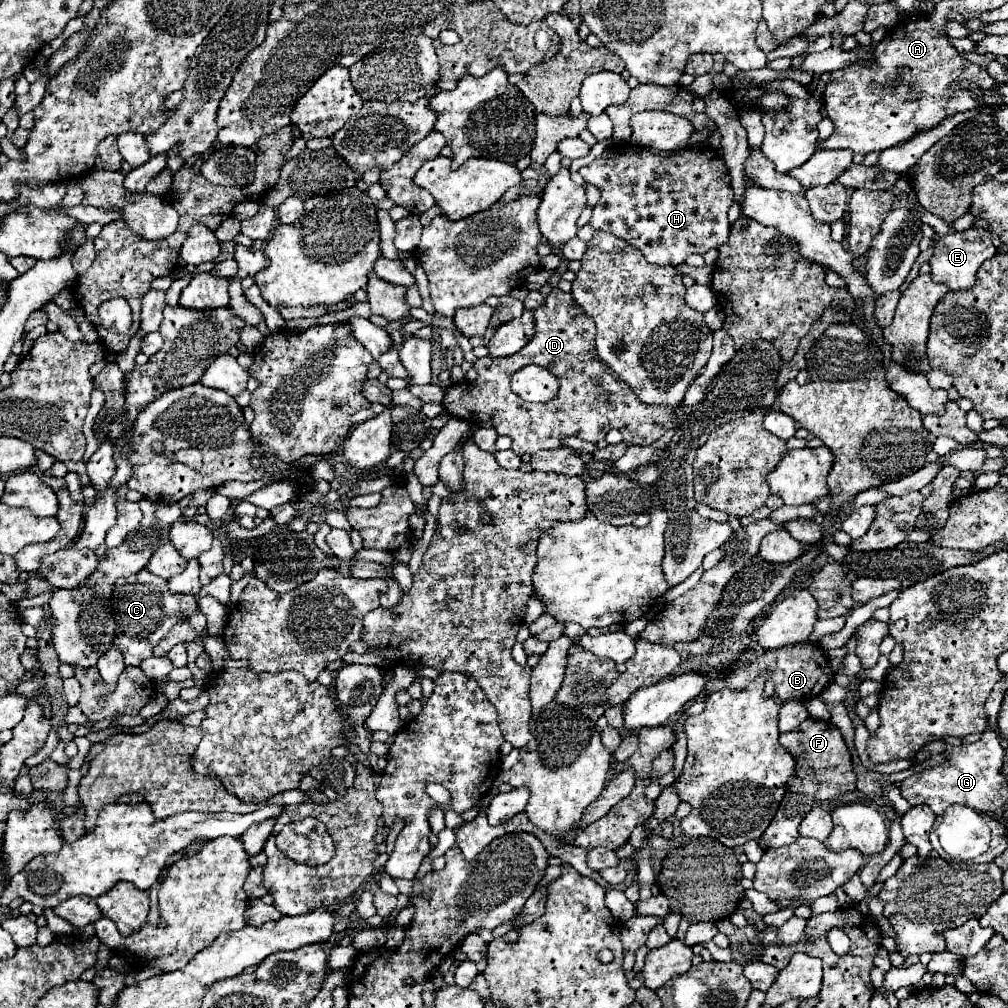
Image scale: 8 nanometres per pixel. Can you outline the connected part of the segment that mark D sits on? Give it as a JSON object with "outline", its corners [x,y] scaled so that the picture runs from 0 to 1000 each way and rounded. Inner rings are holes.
{"outline":[[[548,287],[548,291],[542,293],[540,301],[528,311],[530,334],[514,350],[500,356],[490,356],[492,366],[486,366],[486,372],[490,370],[494,374],[500,374],[512,370],[520,362],[536,362],[554,376],[554,392],[544,400],[524,400],[516,396],[506,386],[506,382],[468,382],[466,378],[458,376],[456,380],[444,384],[440,392],[440,406],[446,412],[458,414],[468,422],[482,418],[488,420],[494,432],[508,434],[508,447],[512,447],[512,451],[532,449],[538,445],[554,445],[563,434],[593,439],[605,426],[615,426],[619,439],[647,441],[657,434],[657,430],[669,424],[671,412],[677,410],[677,404],[663,406],[643,404],[635,400],[631,390],[617,376],[613,376],[601,360],[591,354],[589,318],[569,301],[565,291]],[[595,388],[601,388],[601,396],[593,398],[591,392]]]}

